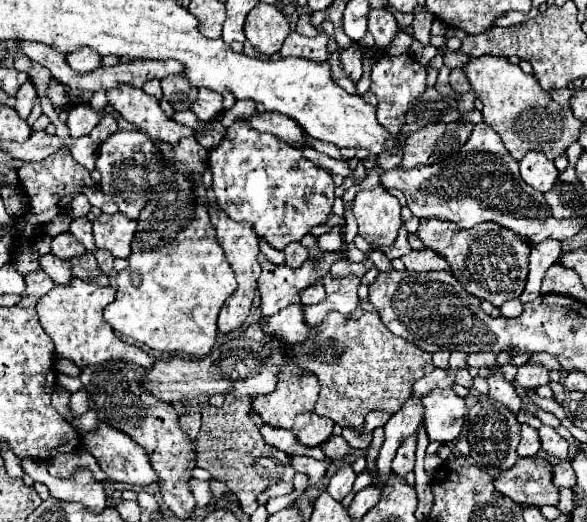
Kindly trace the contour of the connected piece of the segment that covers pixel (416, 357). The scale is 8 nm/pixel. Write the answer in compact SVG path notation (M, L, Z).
M333 311L321 325L311 329L309 341L291 347L287 361L309 369L319 377L321 390L316 413L333 419L341 427L355 427L359 433L369 411L379 409L391 415L397 413L411 395L413 383L435 369L429 353L395 337L377 313L365 313L363 317L353 319Z

